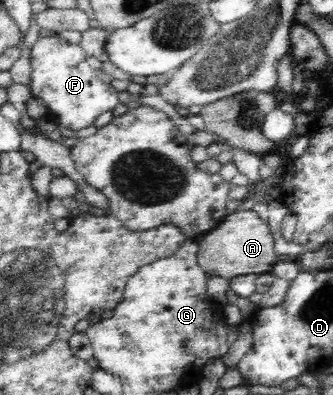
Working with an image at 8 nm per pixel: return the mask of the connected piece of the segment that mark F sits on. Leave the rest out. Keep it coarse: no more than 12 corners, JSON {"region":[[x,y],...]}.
{"region":[[55,34],[33,45],[32,98],[79,131],[119,104],[84,50]]}

